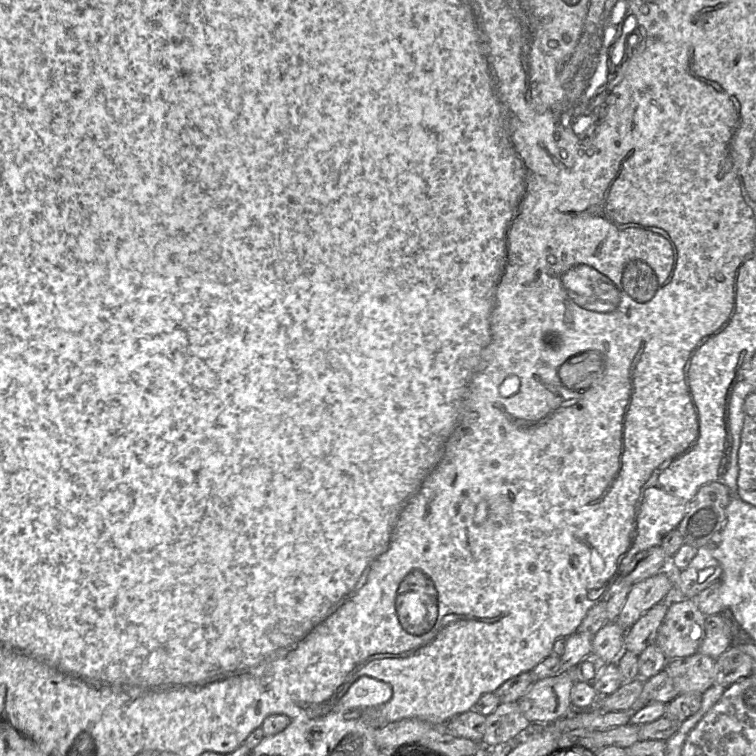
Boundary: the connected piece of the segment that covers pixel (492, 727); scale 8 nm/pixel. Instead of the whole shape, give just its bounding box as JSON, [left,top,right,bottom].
[481,702,531,748]

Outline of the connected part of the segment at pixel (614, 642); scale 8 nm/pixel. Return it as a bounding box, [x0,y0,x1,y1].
[592,621,624,664]

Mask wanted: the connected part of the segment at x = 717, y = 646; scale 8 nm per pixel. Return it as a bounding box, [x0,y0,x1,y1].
[697,613,732,659]

